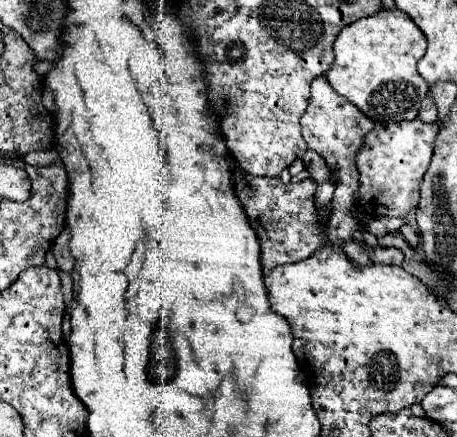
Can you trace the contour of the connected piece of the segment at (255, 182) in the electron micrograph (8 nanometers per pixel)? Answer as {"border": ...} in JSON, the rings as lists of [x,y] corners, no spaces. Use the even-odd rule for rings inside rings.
{"border":[[[235,170],[233,182],[235,182],[235,194],[249,218],[251,228],[259,238],[261,266],[265,276],[279,264],[307,260],[315,250],[327,244],[329,224],[325,222],[315,204],[313,196],[317,190],[317,182],[313,178],[283,184],[277,176],[275,178],[251,176],[249,172]]]}

